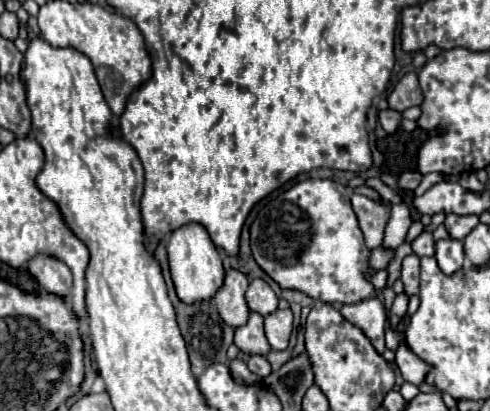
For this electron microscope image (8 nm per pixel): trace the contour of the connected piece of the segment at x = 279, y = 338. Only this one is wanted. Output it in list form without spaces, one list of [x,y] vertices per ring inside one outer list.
[[[277,310],[265,316],[265,336],[273,350],[285,350],[293,332],[293,314],[291,310]]]

